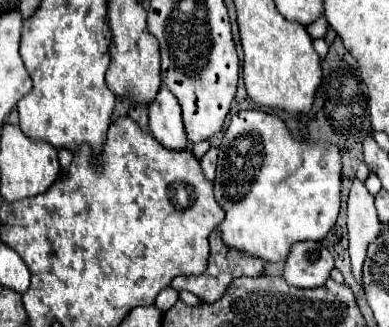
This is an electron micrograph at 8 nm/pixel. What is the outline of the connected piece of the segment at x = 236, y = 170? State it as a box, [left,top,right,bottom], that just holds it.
[213,109,341,263]

